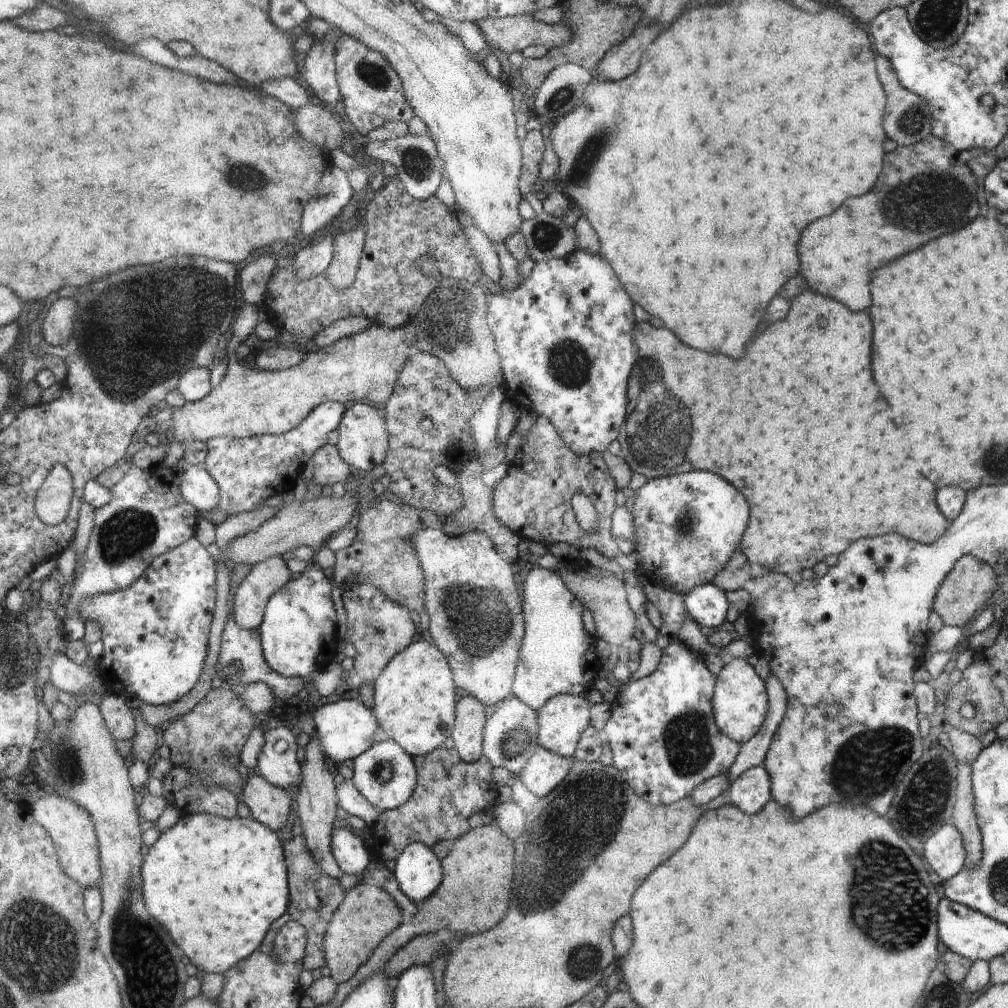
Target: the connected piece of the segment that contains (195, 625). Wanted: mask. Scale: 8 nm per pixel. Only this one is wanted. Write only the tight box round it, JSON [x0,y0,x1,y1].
[81,538,218,705]

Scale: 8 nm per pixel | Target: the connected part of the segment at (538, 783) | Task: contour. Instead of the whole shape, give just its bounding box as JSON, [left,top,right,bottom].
[518,745,575,796]

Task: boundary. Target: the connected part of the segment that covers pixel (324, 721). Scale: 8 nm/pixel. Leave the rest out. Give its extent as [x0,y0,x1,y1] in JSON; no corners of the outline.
[298,699,379,764]

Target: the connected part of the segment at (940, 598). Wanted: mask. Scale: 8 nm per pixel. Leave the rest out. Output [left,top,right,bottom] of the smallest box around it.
[935,555,998,627]

